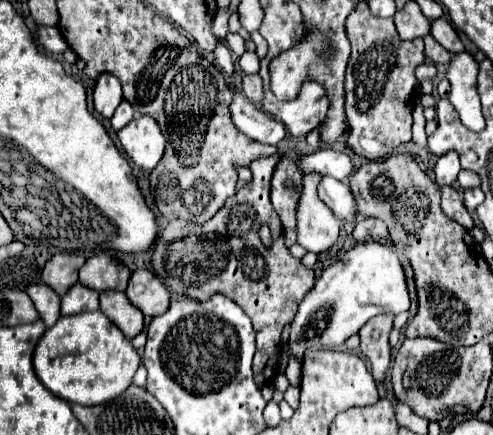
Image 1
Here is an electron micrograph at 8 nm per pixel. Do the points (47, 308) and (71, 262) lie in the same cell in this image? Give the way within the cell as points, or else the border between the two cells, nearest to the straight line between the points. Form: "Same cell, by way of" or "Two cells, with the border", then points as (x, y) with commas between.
Two cells, with the border (41, 281), (44, 281), (46, 284), (48, 284), (50, 288), (53, 288), (53, 291), (56, 291), (57, 295), (60, 295), (61, 297)

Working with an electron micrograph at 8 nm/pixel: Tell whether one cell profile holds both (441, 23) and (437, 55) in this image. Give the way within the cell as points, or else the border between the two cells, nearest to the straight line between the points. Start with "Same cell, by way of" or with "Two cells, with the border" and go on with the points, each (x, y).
Two cells, with the border (430, 33), (438, 44), (441, 44), (444, 48), (446, 48), (446, 50), (448, 50), (448, 52), (451, 52), (453, 55)

